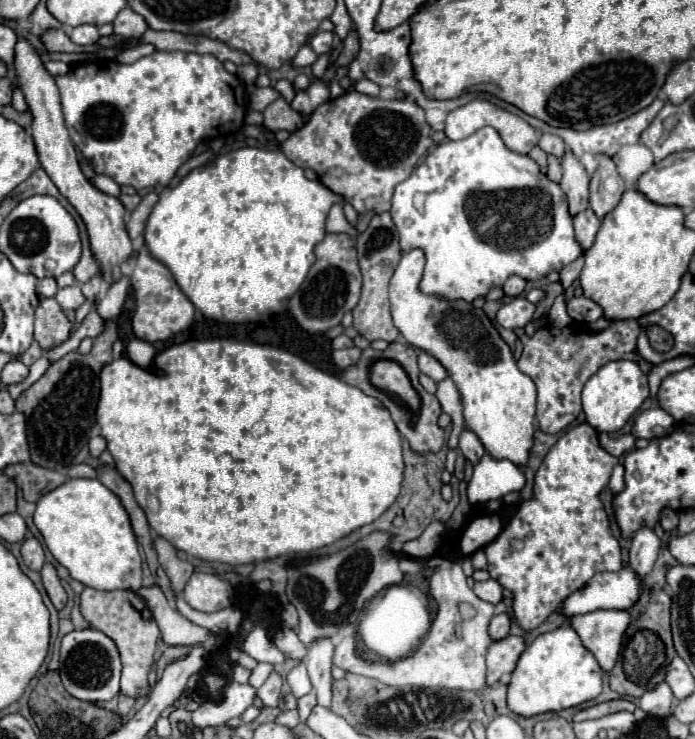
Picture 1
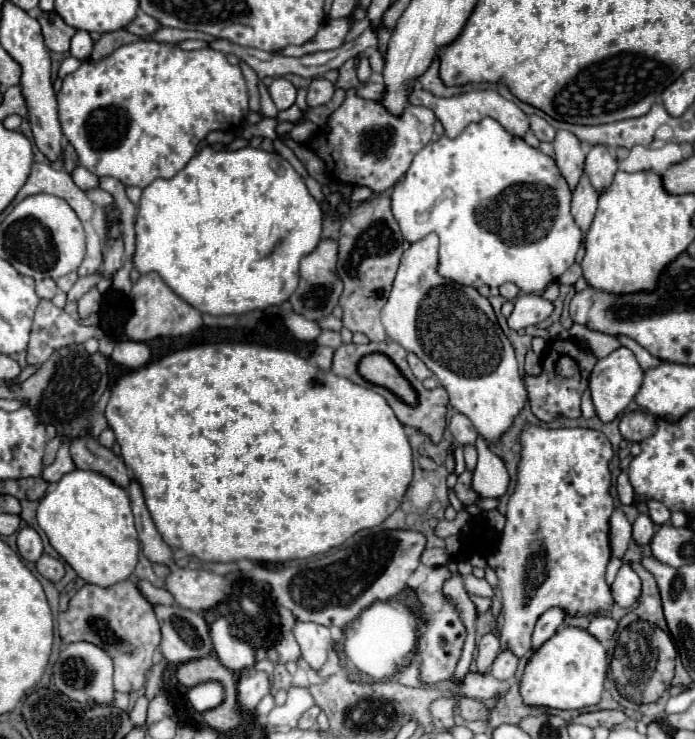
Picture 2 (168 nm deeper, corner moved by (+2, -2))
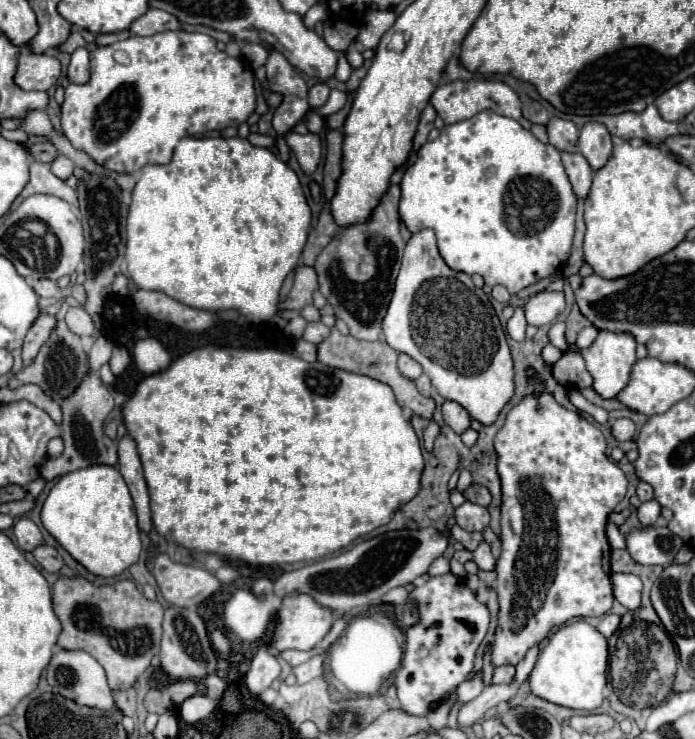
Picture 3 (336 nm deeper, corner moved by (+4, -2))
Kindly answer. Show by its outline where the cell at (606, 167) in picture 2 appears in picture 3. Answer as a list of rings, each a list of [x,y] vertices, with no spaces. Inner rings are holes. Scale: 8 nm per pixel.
[[[586,123],[580,129],[580,139],[578,139],[578,151],[586,157],[588,165],[598,171],[608,163],[612,155],[612,141],[608,135],[608,129],[602,123]]]

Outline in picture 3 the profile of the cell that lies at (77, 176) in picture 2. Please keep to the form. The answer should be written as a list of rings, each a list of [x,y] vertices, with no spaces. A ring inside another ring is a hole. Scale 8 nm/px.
[[[58,155],[58,157],[50,163],[50,169],[52,169],[52,173],[54,173],[56,177],[60,177],[60,179],[68,179],[68,177],[74,175],[74,163],[72,163],[68,157],[64,157],[64,155]]]

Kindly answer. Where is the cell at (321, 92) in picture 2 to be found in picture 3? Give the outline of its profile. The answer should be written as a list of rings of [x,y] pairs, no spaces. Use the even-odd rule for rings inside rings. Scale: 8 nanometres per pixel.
[[[316,83],[314,87],[310,87],[310,93],[308,93],[308,103],[310,107],[322,107],[328,99],[328,93],[330,93],[330,87],[326,83]]]

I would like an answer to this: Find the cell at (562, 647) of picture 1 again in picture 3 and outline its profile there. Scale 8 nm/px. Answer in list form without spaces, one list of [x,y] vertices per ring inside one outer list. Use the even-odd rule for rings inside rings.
[[[574,621],[560,627],[540,651],[540,657],[528,677],[532,695],[546,699],[550,703],[592,711],[602,705],[602,689],[606,685],[608,669],[608,643],[598,629],[586,621]]]

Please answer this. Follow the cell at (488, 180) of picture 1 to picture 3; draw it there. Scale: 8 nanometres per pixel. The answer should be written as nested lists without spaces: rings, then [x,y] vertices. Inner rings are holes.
[[[494,111],[446,125],[440,137],[420,147],[418,157],[400,181],[400,221],[410,233],[432,229],[446,265],[468,275],[482,275],[486,285],[504,285],[512,295],[554,275],[570,257],[576,219],[576,197],[560,161],[560,151],[540,143],[518,121]]]

